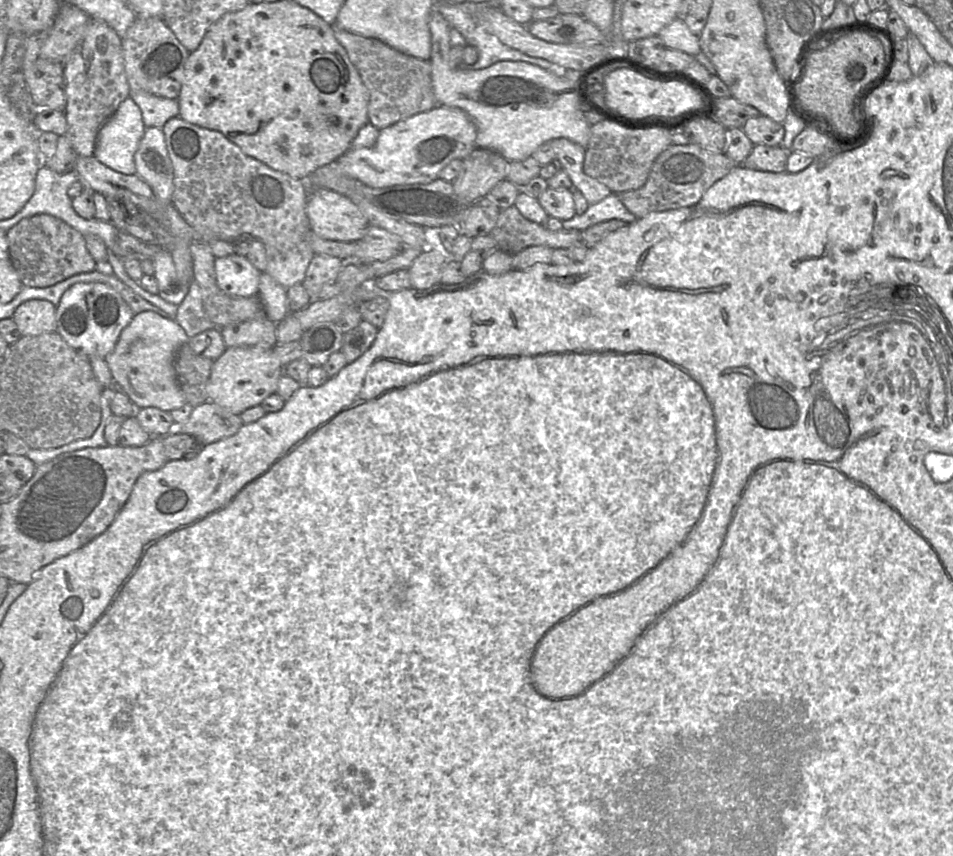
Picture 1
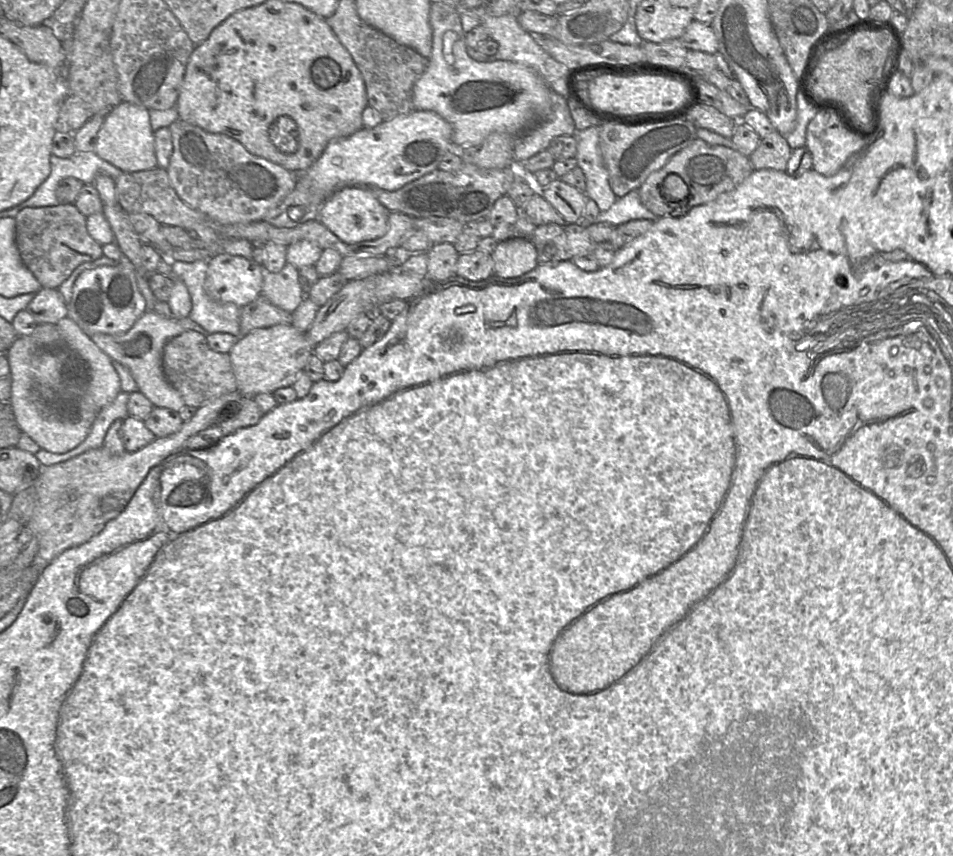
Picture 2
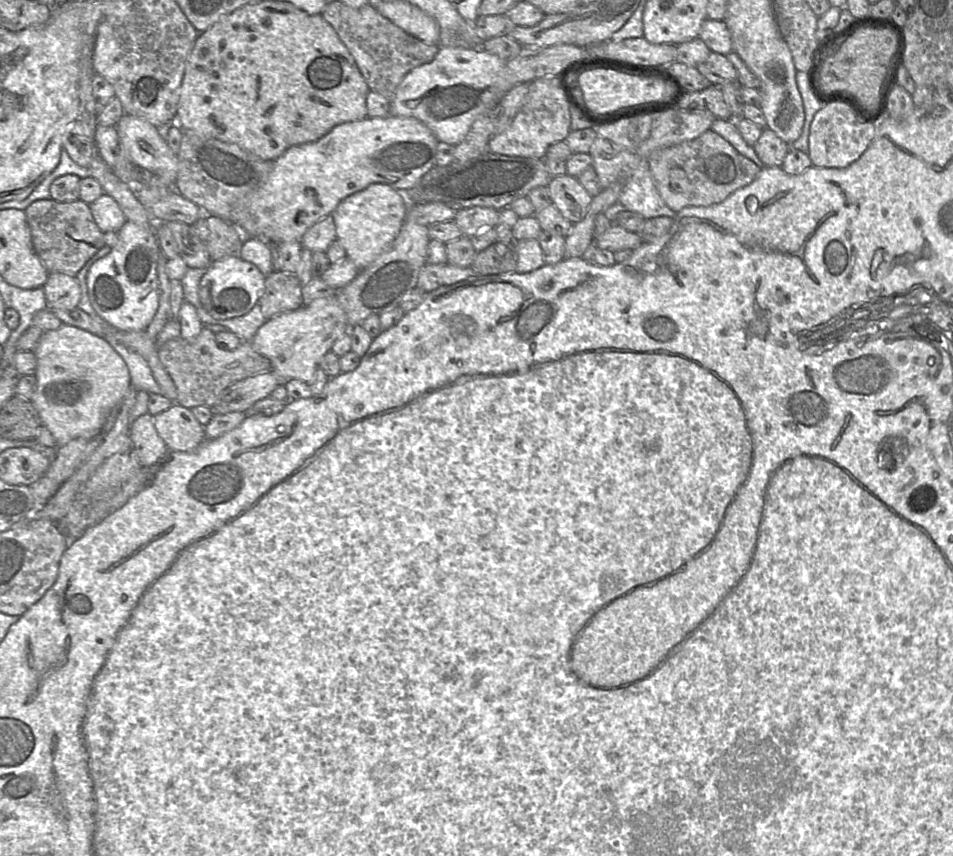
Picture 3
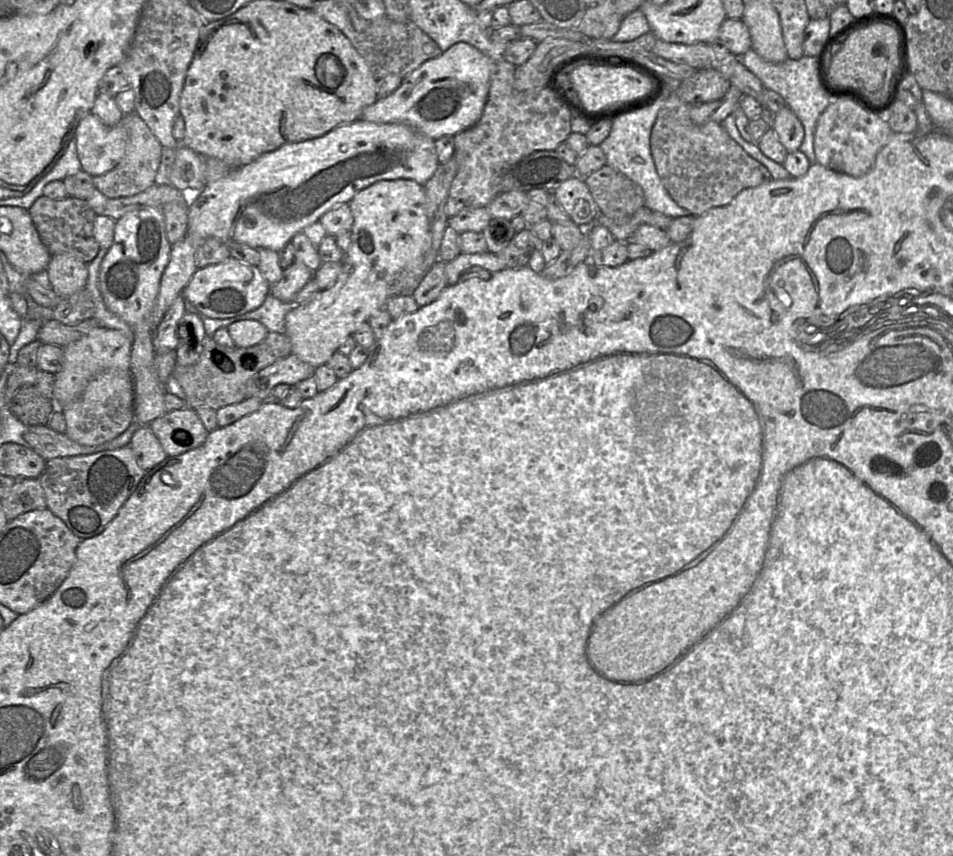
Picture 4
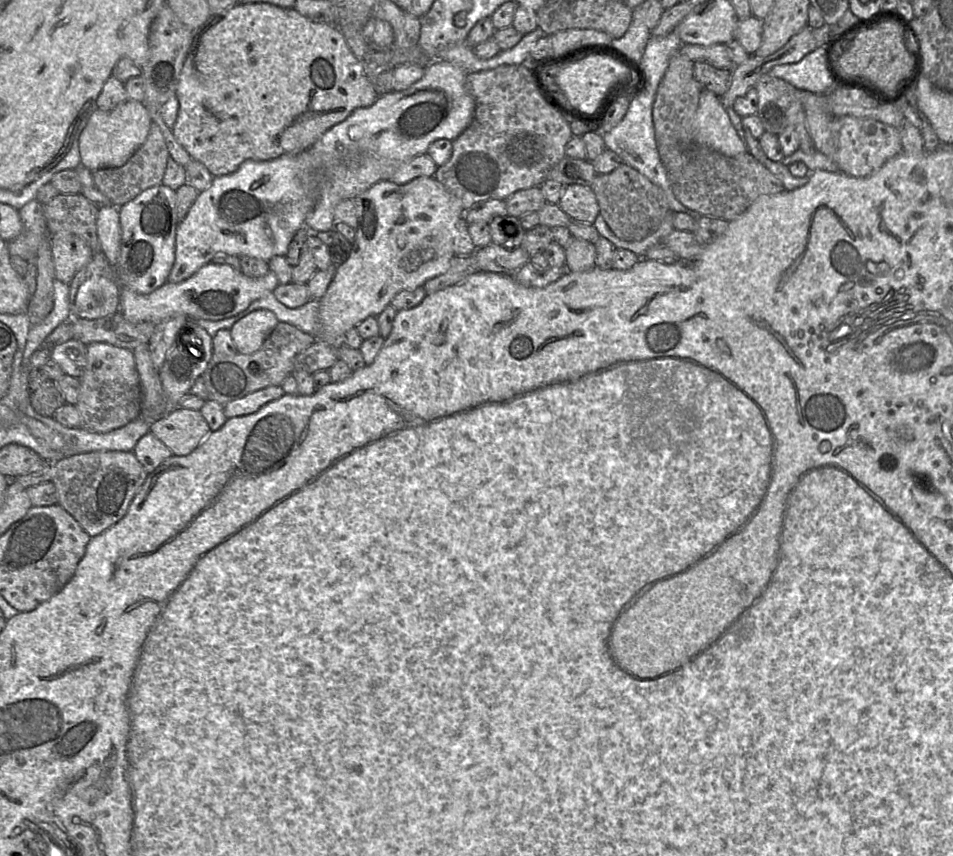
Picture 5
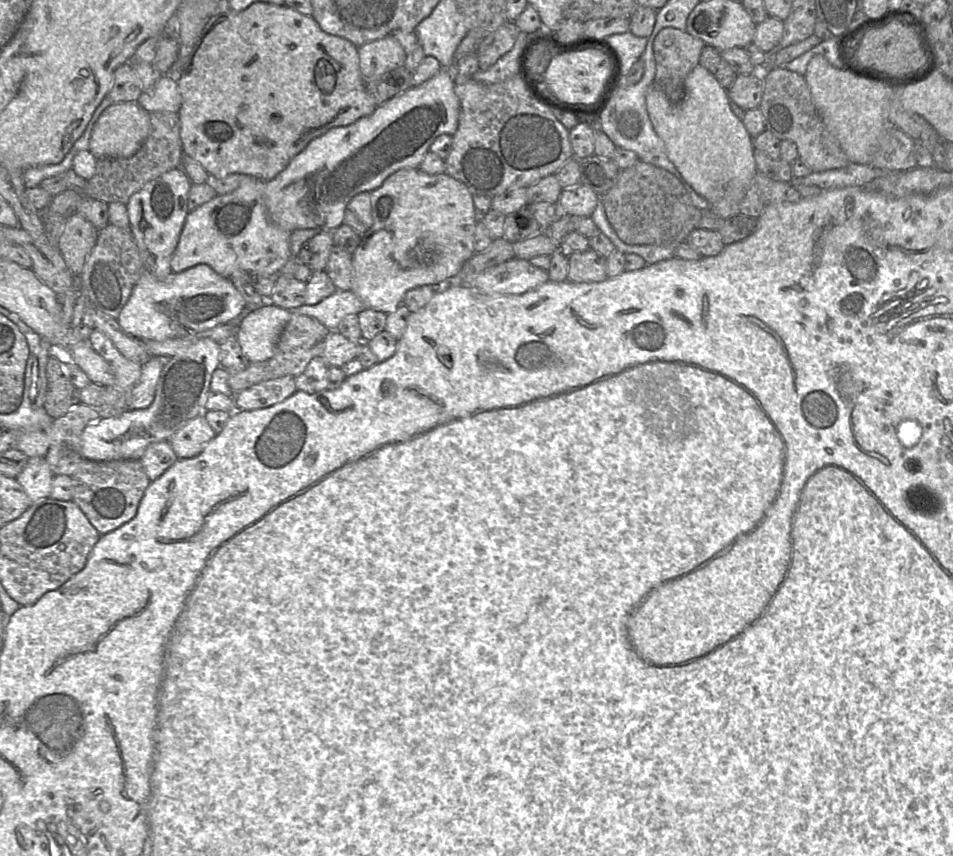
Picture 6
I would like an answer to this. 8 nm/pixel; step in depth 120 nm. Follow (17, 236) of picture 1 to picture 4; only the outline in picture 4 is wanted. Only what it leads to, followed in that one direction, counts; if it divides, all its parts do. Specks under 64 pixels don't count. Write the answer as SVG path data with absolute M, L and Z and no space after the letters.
M67 196L64 199L38 198L28 210L38 234L50 255L67 253L87 265L97 256L100 246L94 237L96 213L83 199Z

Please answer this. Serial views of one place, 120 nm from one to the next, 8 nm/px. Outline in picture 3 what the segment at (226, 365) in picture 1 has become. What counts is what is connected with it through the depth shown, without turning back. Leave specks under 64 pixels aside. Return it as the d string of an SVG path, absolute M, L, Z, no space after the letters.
M335 294L266 320L249 342L254 350L270 360L271 370L278 377L285 381L299 379L308 383L319 368L321 358L348 331L346 312Z

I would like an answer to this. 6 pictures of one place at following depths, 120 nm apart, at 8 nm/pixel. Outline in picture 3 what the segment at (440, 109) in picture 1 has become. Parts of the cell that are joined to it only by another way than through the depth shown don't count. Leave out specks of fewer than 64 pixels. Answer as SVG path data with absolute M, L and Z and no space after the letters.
M388 115L339 124L317 141L292 146L275 159L266 181L236 203L232 224L246 237L264 239L270 244L300 241L312 225L330 215L344 198L372 183L387 184L398 191L418 185L436 164L438 142L433 132L413 117Z

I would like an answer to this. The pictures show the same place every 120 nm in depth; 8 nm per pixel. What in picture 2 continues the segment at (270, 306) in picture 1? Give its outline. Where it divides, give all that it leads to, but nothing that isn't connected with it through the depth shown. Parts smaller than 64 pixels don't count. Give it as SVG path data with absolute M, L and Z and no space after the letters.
M287 263L277 273L266 272L261 295L273 305L294 312L305 297L299 281L299 269Z

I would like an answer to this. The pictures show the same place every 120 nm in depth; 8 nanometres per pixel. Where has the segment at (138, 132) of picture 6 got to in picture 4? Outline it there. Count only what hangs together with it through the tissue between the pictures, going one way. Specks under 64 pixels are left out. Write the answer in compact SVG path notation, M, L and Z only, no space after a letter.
M92 113L80 120L74 137L82 170L93 177L115 168L125 155L128 141L123 118L109 127Z

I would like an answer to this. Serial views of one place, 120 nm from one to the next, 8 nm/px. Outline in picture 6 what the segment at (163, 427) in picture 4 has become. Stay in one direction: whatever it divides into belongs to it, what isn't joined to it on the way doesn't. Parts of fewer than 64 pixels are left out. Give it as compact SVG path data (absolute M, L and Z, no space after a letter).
M199 415L177 430L168 442L178 459L186 459L201 453L215 435L204 416Z

